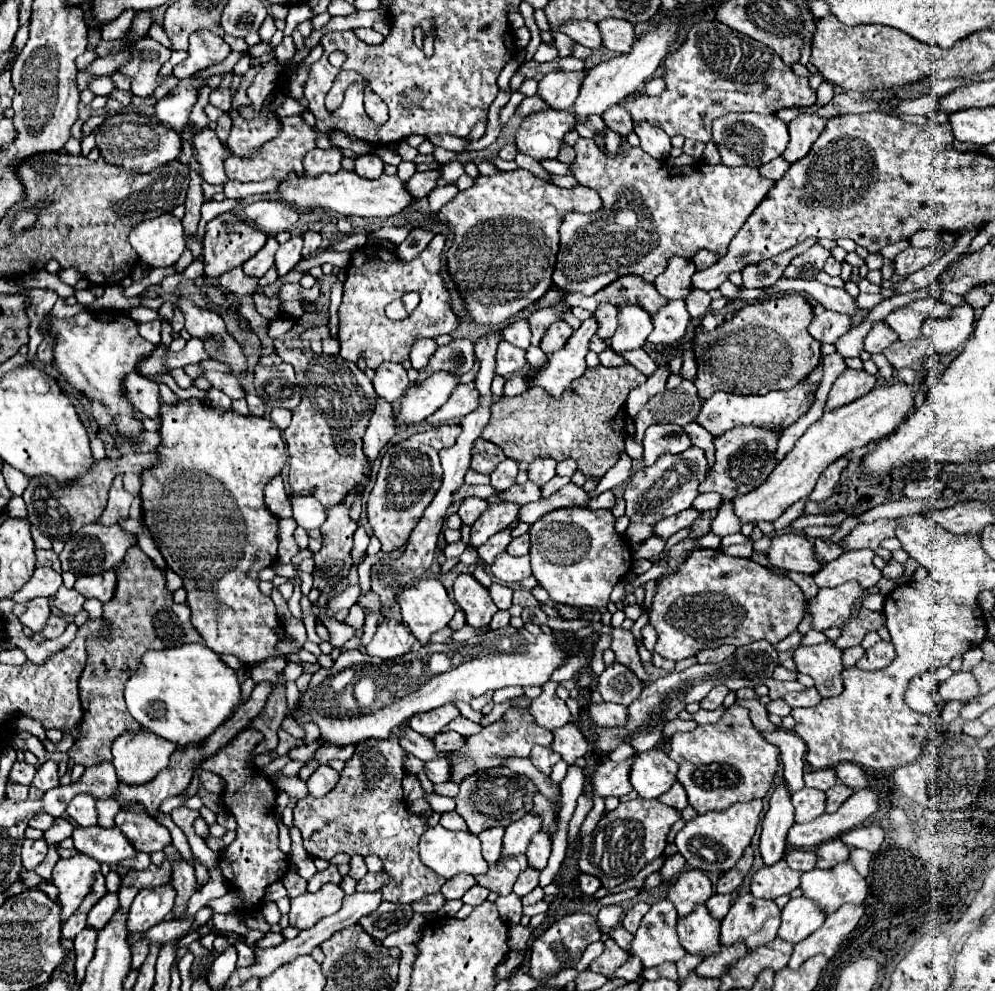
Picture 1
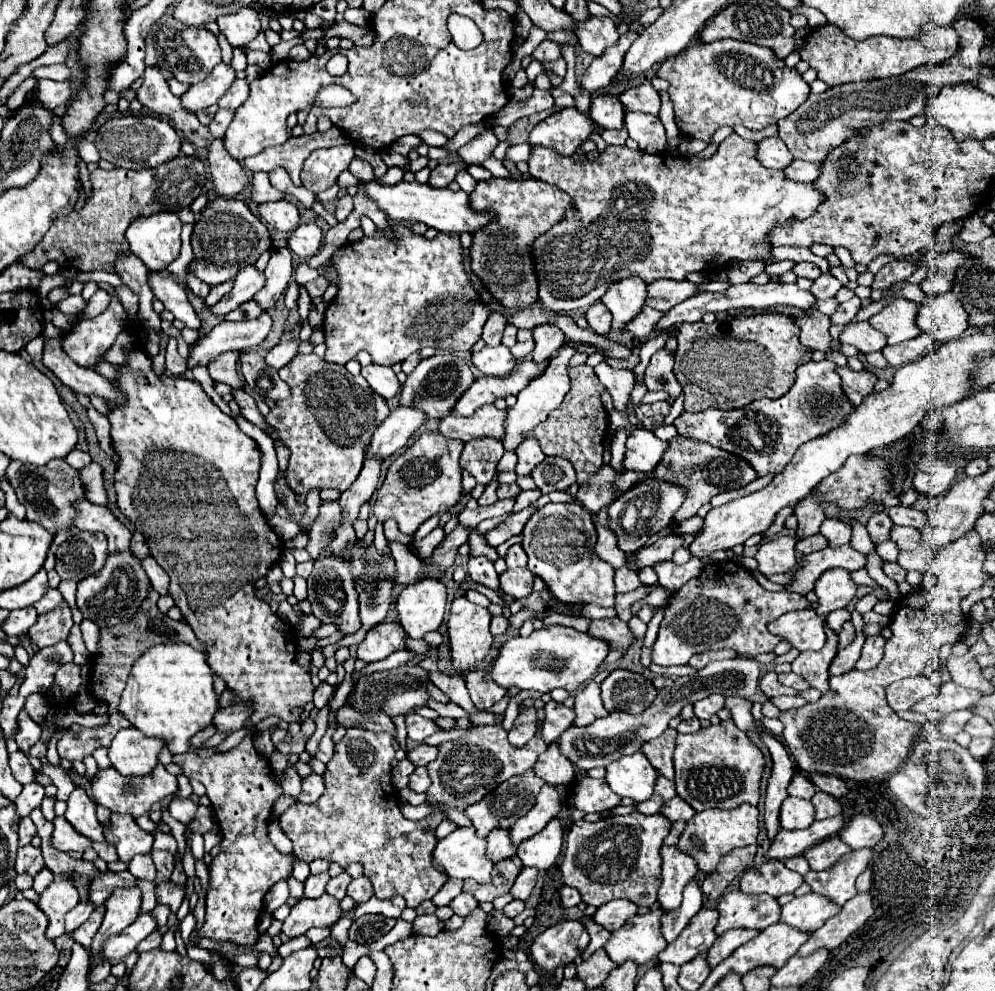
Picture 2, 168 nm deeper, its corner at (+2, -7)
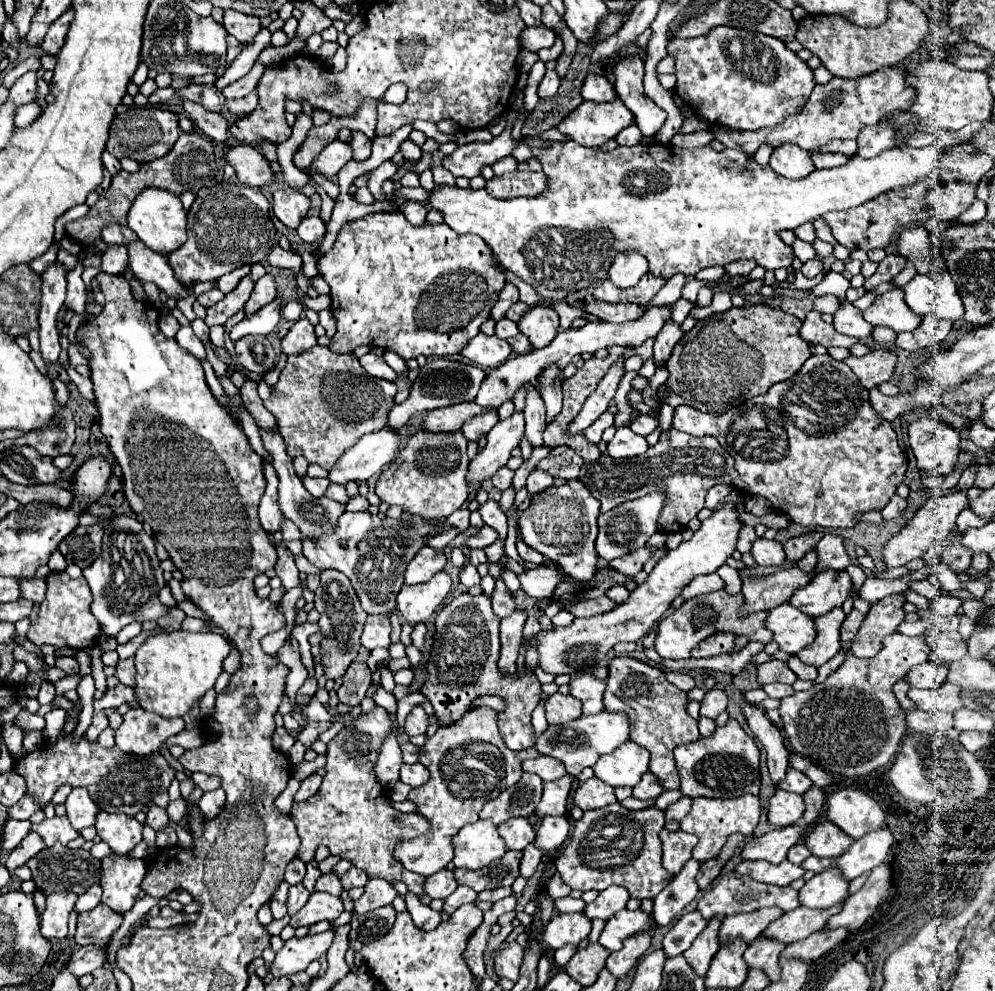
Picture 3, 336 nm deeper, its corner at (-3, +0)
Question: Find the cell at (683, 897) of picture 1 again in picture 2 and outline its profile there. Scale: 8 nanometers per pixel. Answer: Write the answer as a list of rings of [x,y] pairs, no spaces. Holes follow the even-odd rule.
[[[661,846],[663,872],[659,888],[659,904],[663,910],[677,910],[681,906],[681,894],[685,882],[697,874],[697,862],[693,856],[679,850],[679,846]]]

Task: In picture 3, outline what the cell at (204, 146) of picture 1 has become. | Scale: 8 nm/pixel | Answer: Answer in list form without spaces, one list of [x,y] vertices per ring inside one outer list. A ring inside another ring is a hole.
[[[236,145],[224,153],[226,163],[230,163],[236,171],[236,177],[246,187],[262,187],[272,181],[274,173],[266,161],[266,157],[252,145]]]

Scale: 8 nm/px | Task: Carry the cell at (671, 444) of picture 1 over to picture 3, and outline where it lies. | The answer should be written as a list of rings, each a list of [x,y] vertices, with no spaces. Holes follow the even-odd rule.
[[[622,427],[616,431],[612,441],[608,443],[608,453],[614,459],[626,459],[626,457],[638,457],[648,451],[646,437],[634,433],[630,427]]]

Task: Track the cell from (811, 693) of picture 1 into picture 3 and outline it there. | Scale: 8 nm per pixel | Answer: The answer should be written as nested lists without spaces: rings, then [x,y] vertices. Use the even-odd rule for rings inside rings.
[[[770,683],[770,685],[762,685],[762,689],[768,693],[768,697],[774,697],[774,699],[784,699],[784,697],[794,695],[792,685],[782,685],[782,683]]]

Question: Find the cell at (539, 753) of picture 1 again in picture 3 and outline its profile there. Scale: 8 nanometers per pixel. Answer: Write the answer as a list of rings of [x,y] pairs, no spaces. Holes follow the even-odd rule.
[[[524,773],[520,781],[506,791],[502,791],[494,801],[488,801],[480,811],[482,819],[492,819],[492,823],[500,825],[510,817],[528,817],[542,795],[542,779],[534,773]]]

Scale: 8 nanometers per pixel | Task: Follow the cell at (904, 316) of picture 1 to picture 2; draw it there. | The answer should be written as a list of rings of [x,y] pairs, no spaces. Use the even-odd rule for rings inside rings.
[[[891,300],[881,312],[869,318],[869,324],[887,336],[887,344],[899,344],[915,338],[921,330],[915,324],[917,304],[909,300]]]

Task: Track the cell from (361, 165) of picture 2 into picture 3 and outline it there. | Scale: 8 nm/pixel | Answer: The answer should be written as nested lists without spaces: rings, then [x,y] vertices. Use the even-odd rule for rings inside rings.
[[[354,131],[354,137],[352,137],[352,149],[354,149],[354,159],[356,161],[366,161],[370,157],[370,151],[372,151],[372,141],[360,133],[360,131]]]

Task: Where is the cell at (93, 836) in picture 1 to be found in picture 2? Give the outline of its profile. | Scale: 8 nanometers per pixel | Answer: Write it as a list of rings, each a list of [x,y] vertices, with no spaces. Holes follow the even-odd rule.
[[[55,818],[53,826],[55,826],[53,834],[51,834],[53,848],[57,848],[61,852],[71,852],[71,850],[85,852],[87,848],[91,848],[91,840],[79,832],[75,832],[73,826],[65,818]]]

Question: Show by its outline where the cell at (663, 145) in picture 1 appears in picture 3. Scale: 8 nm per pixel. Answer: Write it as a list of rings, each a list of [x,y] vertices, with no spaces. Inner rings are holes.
[[[638,57],[622,59],[614,65],[614,89],[634,115],[634,123],[642,131],[644,137],[652,139],[666,121],[666,111],[662,111],[656,103],[646,99],[642,89],[644,63]]]

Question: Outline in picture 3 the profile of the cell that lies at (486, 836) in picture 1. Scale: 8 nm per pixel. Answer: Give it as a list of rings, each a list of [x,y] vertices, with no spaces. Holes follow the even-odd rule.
[[[512,817],[512,819],[504,821],[502,825],[498,825],[498,833],[504,839],[508,849],[522,851],[528,843],[532,843],[534,827],[526,821],[528,819],[524,819],[524,817]]]

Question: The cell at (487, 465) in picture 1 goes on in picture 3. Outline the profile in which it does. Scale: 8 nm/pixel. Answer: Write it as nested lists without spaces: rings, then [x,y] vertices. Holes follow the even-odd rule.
[[[496,413],[478,415],[478,417],[474,417],[474,419],[470,419],[470,421],[464,423],[462,433],[464,433],[464,437],[466,437],[468,441],[474,441],[474,443],[476,443],[476,441],[480,441],[480,437],[488,435],[490,429],[492,429],[496,423],[498,423],[498,415],[496,415]]]

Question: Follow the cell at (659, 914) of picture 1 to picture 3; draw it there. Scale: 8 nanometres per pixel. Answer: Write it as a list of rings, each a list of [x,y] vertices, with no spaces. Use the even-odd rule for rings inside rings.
[[[642,909],[638,911],[618,911],[618,915],[612,915],[606,921],[606,927],[600,935],[600,945],[606,947],[608,951],[620,951],[624,939],[630,935],[638,935],[642,931],[652,931],[658,925],[654,923],[654,917]]]

